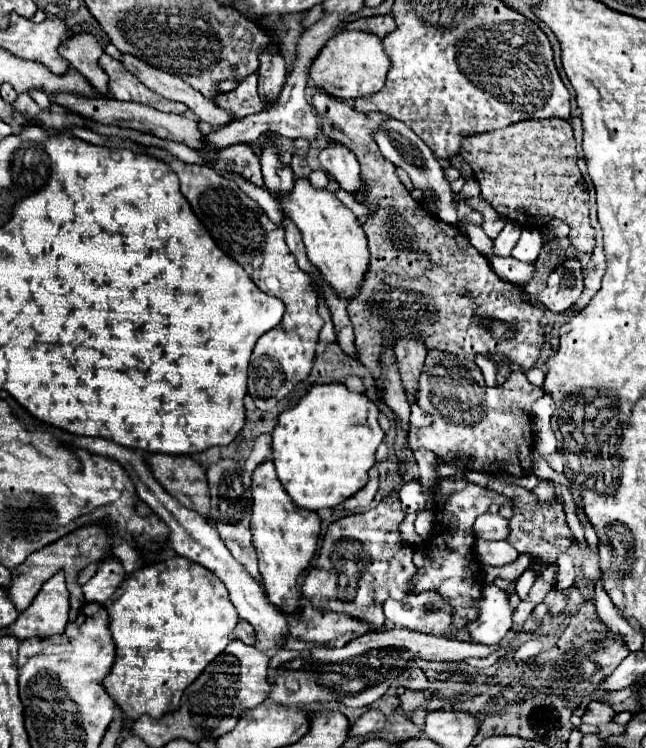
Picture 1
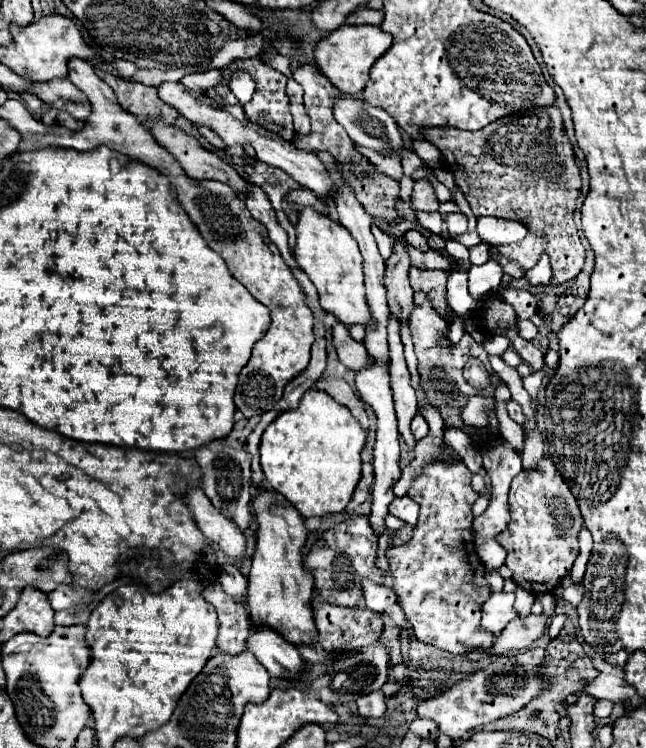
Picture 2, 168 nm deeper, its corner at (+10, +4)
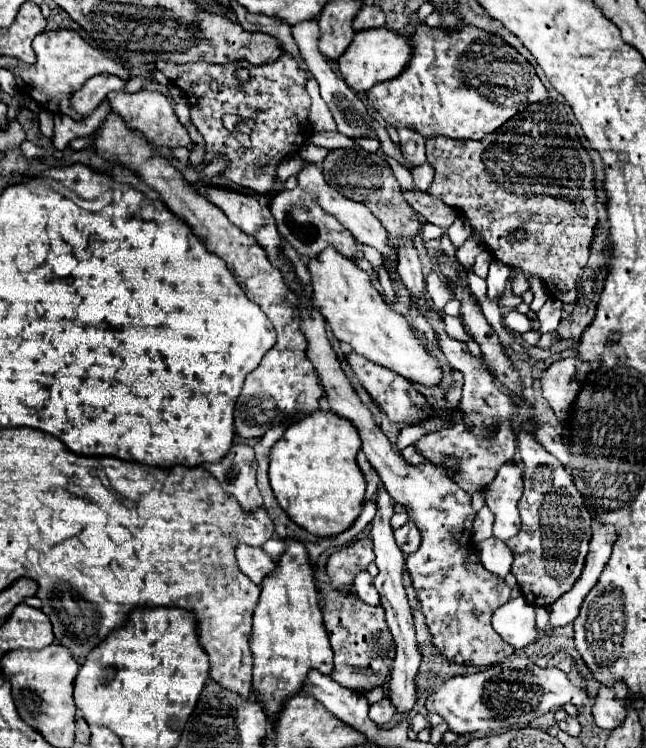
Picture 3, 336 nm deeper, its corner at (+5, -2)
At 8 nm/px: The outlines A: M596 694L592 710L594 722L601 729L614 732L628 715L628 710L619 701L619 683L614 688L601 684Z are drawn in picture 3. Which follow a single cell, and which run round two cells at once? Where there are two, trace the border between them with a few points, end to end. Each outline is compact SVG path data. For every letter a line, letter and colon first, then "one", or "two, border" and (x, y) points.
A: one

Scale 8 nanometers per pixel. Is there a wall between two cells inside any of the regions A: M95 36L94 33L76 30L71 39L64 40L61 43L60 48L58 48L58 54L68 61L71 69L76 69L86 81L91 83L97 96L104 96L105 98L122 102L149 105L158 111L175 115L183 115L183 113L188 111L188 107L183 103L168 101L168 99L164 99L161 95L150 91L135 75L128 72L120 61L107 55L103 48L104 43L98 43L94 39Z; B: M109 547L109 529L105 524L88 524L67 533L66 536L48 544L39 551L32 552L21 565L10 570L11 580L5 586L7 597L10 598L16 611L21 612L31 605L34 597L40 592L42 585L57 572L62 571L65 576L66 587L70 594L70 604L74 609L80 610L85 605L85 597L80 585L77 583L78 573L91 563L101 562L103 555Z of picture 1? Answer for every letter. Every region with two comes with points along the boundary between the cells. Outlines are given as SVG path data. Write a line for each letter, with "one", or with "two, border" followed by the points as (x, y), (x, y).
A: two, border (104, 52), (99, 57), (98, 65), (107, 74), (110, 97)
B: one

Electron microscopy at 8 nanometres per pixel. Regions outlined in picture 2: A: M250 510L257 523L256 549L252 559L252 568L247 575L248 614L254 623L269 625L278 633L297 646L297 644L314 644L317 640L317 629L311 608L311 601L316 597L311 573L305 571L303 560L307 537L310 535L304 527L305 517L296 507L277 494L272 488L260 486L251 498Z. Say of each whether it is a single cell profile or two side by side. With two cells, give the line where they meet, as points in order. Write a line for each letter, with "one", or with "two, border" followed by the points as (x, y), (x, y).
A: one

